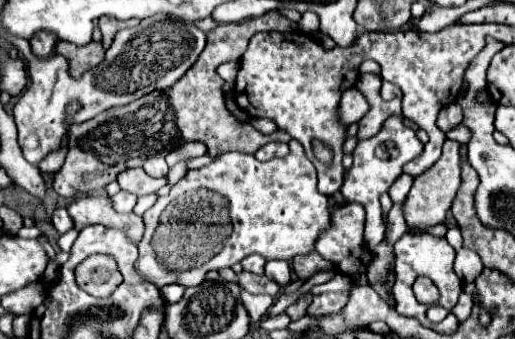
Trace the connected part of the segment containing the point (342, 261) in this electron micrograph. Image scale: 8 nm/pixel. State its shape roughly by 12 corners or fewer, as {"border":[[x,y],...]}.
{"border":[[343,204],[315,250],[351,278],[369,286],[373,262],[363,244],[365,208]]}

